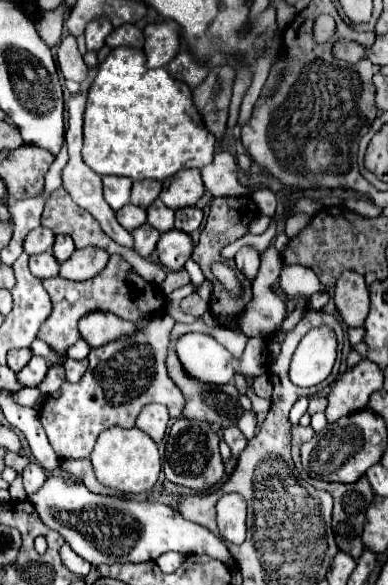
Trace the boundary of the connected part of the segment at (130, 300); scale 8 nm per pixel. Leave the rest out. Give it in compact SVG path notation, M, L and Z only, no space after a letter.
M111 255L107 267L93 279L87 279L87 281L69 281L69 279L61 279L59 275L57 277L51 277L51 279L45 279L43 281L43 287L47 289L51 301L53 301L53 313L51 317L45 321L45 325L41 325L37 337L41 341L45 341L51 351L55 351L55 355L59 357L57 363L51 363L49 361L49 367L57 367L57 365L63 365L65 359L67 359L67 349L81 337L79 335L79 329L77 329L77 321L89 313L89 311L111 311L115 313L117 317L121 319L127 319L127 321L139 321L141 317L147 319L147 317L153 317L153 315L159 315L165 307L165 297L161 295L161 291L153 293L151 289L151 297L155 297L155 309L149 305L149 301L145 301L143 297L139 297L131 283L129 283L129 275L133 275L133 267L121 257L121 255Z

